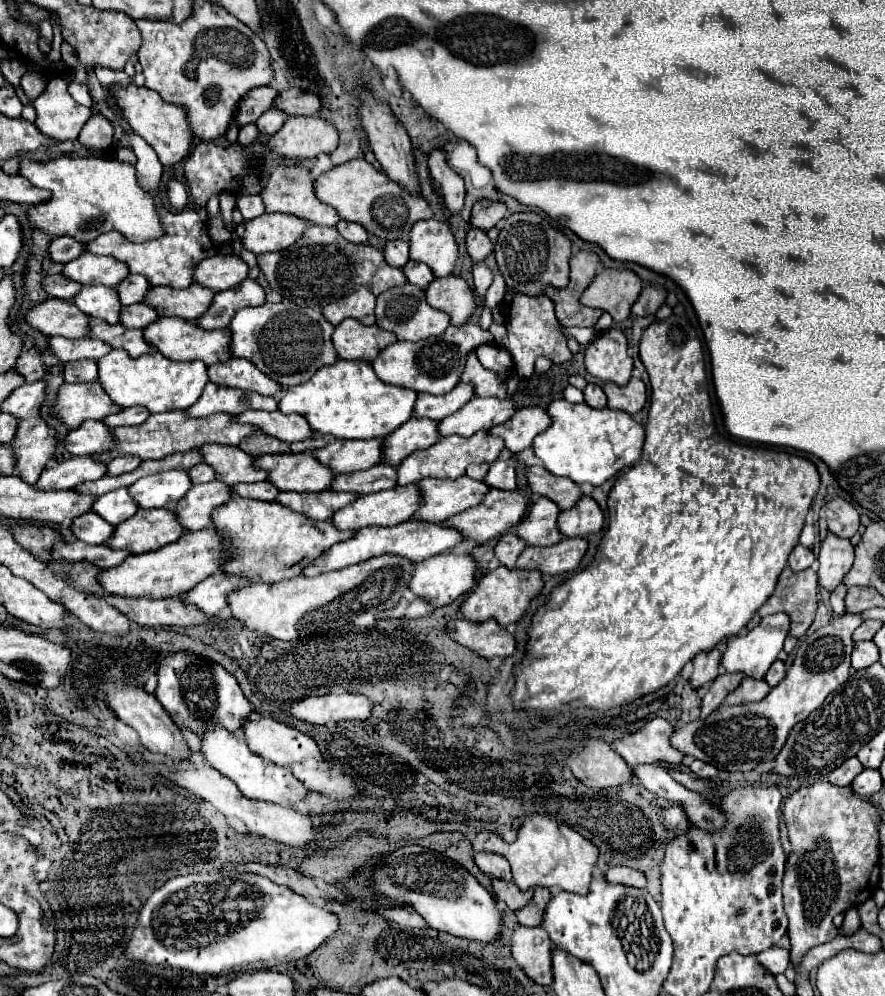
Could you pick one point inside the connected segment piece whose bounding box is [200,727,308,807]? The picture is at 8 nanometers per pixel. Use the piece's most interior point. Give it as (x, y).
(257, 778)

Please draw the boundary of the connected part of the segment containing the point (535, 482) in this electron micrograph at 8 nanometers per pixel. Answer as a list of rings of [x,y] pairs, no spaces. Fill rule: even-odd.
[[[538,465],[526,467],[526,483],[534,495],[554,501],[560,509],[570,509],[582,497],[582,491],[574,481],[556,477]]]

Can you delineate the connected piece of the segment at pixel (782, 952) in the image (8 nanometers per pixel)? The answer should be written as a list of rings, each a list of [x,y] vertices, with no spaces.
[[[770,947],[756,957],[772,973],[784,973],[784,969],[790,965],[790,953],[784,947]]]

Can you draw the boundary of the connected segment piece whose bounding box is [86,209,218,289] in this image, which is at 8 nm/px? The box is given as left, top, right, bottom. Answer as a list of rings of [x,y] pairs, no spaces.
[[[184,209],[180,213],[162,211],[162,225],[164,235],[146,241],[146,243],[130,243],[120,233],[104,233],[102,237],[96,237],[94,241],[86,243],[86,251],[94,255],[110,255],[116,261],[122,261],[128,265],[130,273],[140,273],[150,281],[150,285],[168,285],[174,289],[186,289],[192,285],[192,271],[198,261],[212,257],[218,253],[216,245],[208,237],[208,227],[194,209]]]

